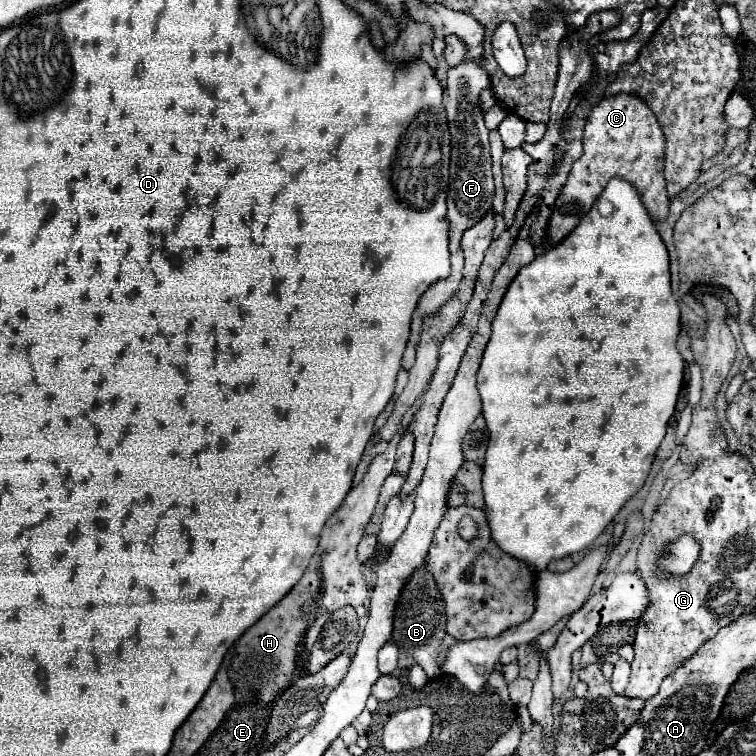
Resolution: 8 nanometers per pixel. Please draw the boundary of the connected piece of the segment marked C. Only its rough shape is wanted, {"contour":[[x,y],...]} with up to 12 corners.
{"contour":[[604,97],[588,115],[548,223],[558,245],[612,177],[666,219],[666,141],[640,97]]}

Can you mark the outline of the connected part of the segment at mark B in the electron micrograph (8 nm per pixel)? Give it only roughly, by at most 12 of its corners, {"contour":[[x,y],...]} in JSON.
{"contour":[[426,567],[400,595],[392,641],[428,673],[446,615]]}

